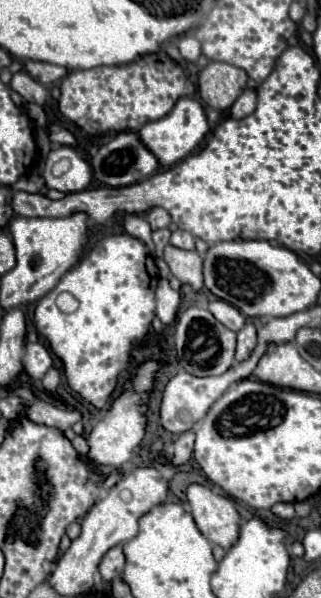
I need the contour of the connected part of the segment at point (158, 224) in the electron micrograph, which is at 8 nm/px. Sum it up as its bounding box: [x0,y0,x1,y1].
[147,207,171,229]

